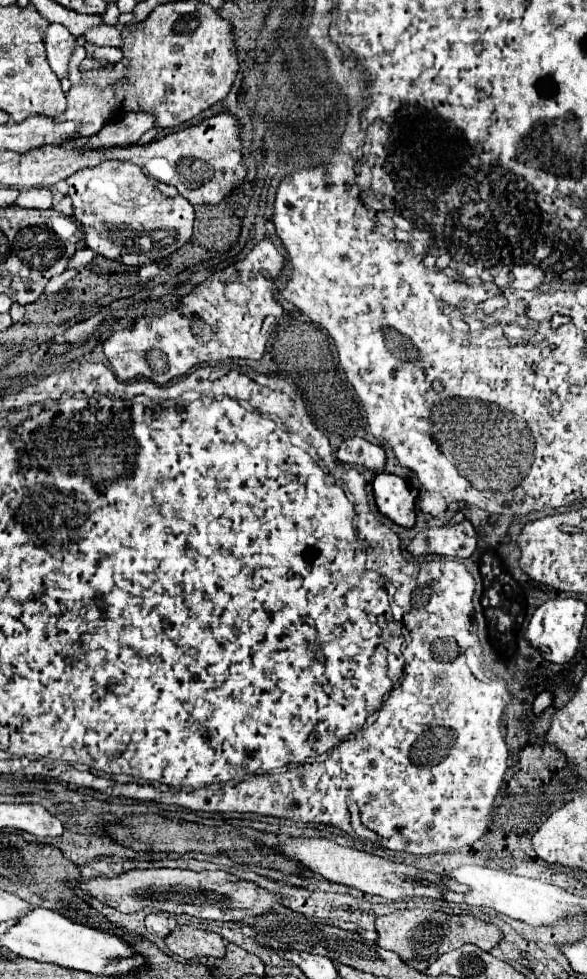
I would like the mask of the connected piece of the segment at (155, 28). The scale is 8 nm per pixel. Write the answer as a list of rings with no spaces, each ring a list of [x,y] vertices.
[[[163,3],[151,11],[149,19],[141,23],[135,31],[123,29],[123,59],[109,69],[83,71],[83,83],[73,85],[67,93],[67,111],[53,117],[55,121],[81,121],[83,127],[77,131],[79,137],[91,137],[101,131],[105,121],[117,117],[117,113],[131,111],[151,111],[157,117],[157,127],[179,127],[185,121],[197,117],[201,111],[223,101],[237,77],[239,57],[235,47],[233,25],[225,21],[209,3],[197,3],[191,15],[175,13],[173,3]]]

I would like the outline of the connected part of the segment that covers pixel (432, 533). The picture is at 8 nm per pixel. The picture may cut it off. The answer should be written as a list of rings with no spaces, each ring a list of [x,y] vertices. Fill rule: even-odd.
[[[461,511],[455,513],[449,525],[437,529],[423,529],[409,543],[407,551],[413,557],[419,555],[445,555],[453,559],[467,559],[477,547],[477,533]]]

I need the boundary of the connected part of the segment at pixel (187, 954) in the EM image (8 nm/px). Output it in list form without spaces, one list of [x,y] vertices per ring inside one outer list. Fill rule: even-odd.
[[[179,925],[167,939],[167,947],[181,959],[223,957],[225,943],[217,933],[195,929],[193,925]]]

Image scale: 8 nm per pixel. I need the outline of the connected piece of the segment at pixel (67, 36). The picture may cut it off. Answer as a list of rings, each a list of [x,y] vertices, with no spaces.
[[[49,25],[45,35],[45,47],[47,47],[47,59],[53,69],[53,73],[63,79],[69,75],[69,59],[75,49],[75,37],[65,29],[63,25]]]

